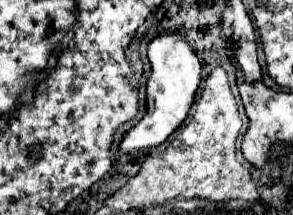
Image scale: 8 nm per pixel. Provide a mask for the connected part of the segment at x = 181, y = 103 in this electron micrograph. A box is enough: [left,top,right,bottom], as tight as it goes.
[121,31,201,151]

